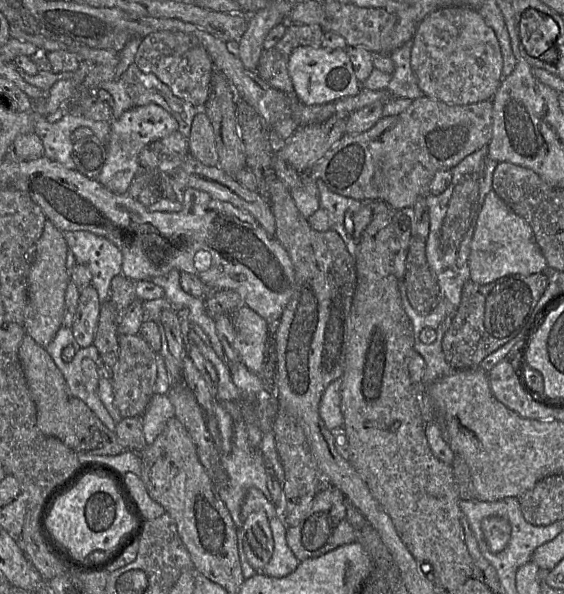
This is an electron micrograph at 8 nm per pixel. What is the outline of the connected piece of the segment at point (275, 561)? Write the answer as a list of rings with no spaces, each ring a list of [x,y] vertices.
[[[281,516],[269,520],[274,540],[274,549],[271,559],[266,566],[257,573],[269,577],[281,578],[296,570],[299,560],[295,557],[286,542],[287,526]]]

